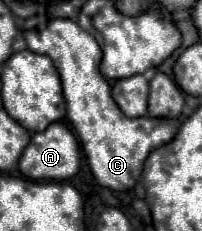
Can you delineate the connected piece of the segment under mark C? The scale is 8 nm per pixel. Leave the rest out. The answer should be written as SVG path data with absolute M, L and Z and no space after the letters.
M55 18L55 32L51 32L49 28L45 28L43 32L25 30L23 38L25 38L29 50L53 58L55 68L57 68L57 72L61 76L61 84L63 84L63 96L65 96L65 102L67 102L67 118L71 120L75 132L79 134L81 146L83 146L83 150L87 154L87 160L89 160L89 154L91 154L91 164L89 166L91 166L97 182L101 186L107 186L107 188L119 190L119 192L133 188L137 178L139 178L139 174L141 174L141 170L143 170L143 162L145 162L147 154L153 148L173 140L173 136L177 132L176 124L179 121L183 121L186 117L182 115L178 119L169 119L153 118L153 116L139 116L139 118L125 116L121 112L121 108L117 106L117 102L113 100L113 96L111 96L111 86L105 82L105 76L101 76L101 72L99 72L101 48L97 44L97 40L93 40L93 36L89 32L79 28L79 24L75 20Z

